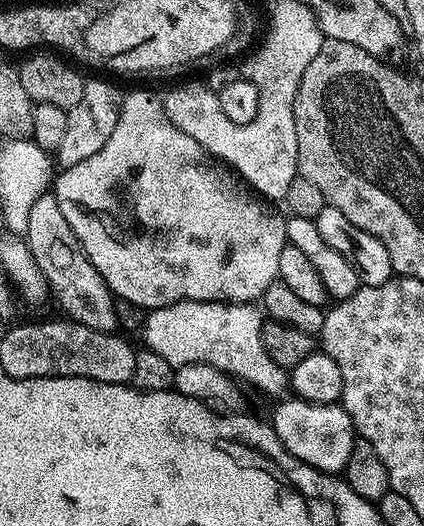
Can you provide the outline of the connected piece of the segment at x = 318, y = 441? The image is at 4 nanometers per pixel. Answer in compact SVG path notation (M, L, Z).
M296 396L286 397L273 410L271 425L283 448L291 452L303 464L321 470L324 474L340 475L347 464L347 456L351 456L351 448L355 441L355 431L351 416L347 416L345 407L340 404L324 406L304 402Z

